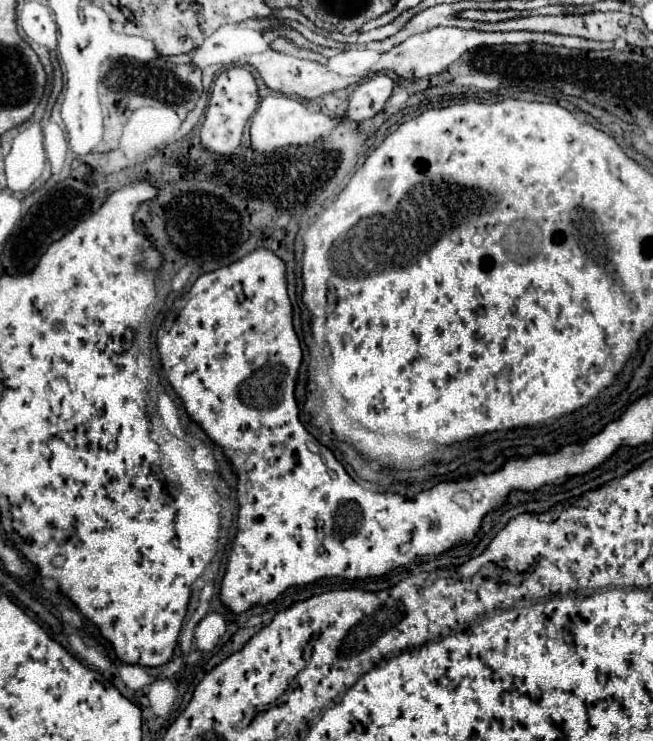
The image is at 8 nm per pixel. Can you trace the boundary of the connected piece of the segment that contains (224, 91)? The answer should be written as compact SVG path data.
M231 67L227 71L223 71L213 87L211 87L211 95L209 95L209 103L205 109L205 121L201 125L201 145L205 147L205 151L215 153L215 155L233 155L233 151L241 145L241 137L243 137L243 127L249 121L249 117L253 115L255 107L257 107L257 85L253 75L243 69L243 67Z

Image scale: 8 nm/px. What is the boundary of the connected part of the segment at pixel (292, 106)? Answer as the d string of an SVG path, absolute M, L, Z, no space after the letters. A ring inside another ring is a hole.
M263 97L251 121L251 149L255 153L273 153L287 145L313 145L335 127L337 125L329 125L329 115L311 111L291 97Z

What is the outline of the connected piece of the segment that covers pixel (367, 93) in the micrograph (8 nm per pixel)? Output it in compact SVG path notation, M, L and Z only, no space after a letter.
M375 75L369 77L367 81L363 81L361 85L357 85L355 93L351 95L351 103L347 107L347 113L343 119L351 119L351 121L365 121L371 119L375 113L379 113L387 99L391 97L391 89L393 89L393 79L387 75Z

